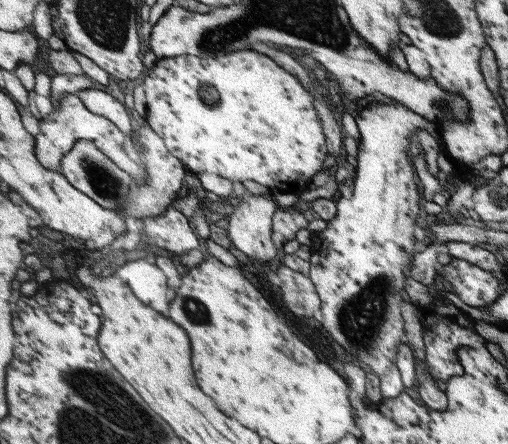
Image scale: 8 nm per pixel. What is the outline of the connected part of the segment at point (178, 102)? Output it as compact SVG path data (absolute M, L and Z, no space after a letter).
M253 49L203 59L194 55L158 59L142 85L147 96L150 126L190 171L211 172L240 183L256 181L270 190L298 195L308 190L310 178L326 160L326 137L312 96L298 78L288 74L270 56Z

